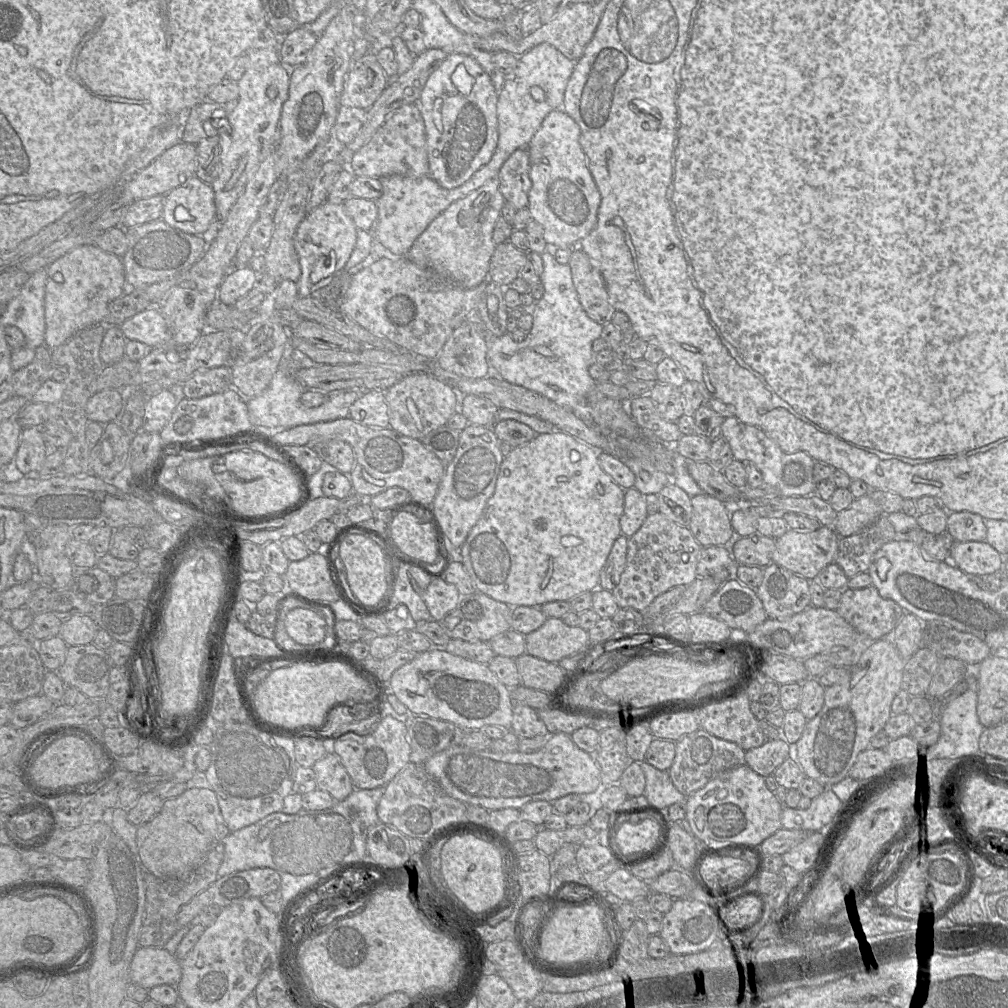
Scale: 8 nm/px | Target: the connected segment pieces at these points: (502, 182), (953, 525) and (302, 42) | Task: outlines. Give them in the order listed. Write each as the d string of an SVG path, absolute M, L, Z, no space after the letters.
M527 148L515 150L504 162L499 173L499 189L506 202L517 210L527 208L531 189L530 162Z
M969 511L949 512L946 535L955 542L986 541L985 519Z
M302 26L279 38L278 53L281 61L297 67L306 61L306 58L317 42L317 37Z

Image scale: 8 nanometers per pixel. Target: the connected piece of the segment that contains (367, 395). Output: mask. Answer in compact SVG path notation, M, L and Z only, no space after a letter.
M379 390L363 392L350 407L349 417L364 426L389 427L388 405L384 392Z

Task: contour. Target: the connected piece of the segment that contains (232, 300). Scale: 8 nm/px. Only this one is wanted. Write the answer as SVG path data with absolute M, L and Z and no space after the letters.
M249 265L242 268L232 268L225 276L218 291L218 301L234 306L256 284L258 274Z

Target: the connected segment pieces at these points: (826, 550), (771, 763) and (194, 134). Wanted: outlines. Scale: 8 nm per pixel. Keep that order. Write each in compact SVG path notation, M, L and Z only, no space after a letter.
M820 526L814 531L796 531L788 529L775 540L772 562L788 569L807 580L816 580L818 574L829 564L835 562L839 536L831 526Z
M783 737L767 740L762 746L745 753L746 765L763 777L772 775L788 757L789 743Z
M206 100L190 109L181 140L195 145L205 138L219 136L226 116L224 105Z

